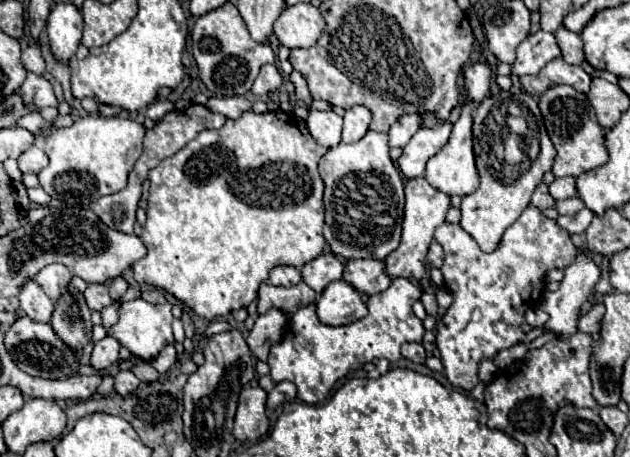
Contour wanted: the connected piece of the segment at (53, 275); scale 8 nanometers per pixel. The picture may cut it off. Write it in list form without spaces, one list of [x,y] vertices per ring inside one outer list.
[[[53,263],[53,265],[47,265],[43,267],[37,275],[35,275],[35,283],[45,291],[45,295],[51,299],[51,301],[57,301],[65,291],[67,291],[67,285],[71,281],[71,273],[65,265],[59,265],[59,263]]]

